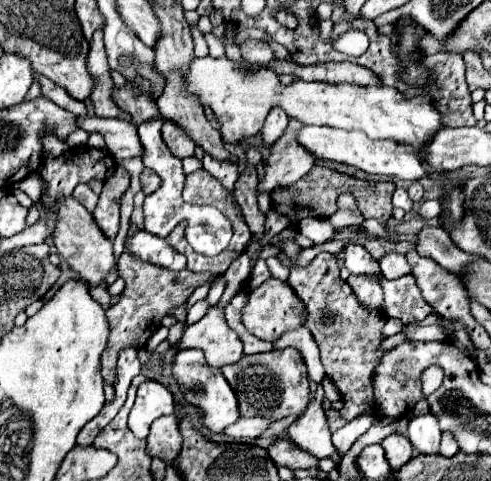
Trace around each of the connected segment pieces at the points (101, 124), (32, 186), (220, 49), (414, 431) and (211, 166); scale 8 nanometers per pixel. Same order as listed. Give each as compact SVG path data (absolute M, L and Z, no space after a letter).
M80 116L80 128L86 132L104 134L106 148L116 158L142 158L144 148L140 144L140 136L136 132L136 124L118 120L118 118L98 118L98 116Z
M30 174L30 176L26 176L22 182L18 182L14 188L26 192L34 202L38 202L40 196L42 196L42 178L36 176L36 174Z
M212 32L206 33L203 35L208 48L209 48L209 55L212 57L221 57L225 54L225 49L223 43L216 39Z
M432 414L414 416L408 424L408 438L418 454L438 454L442 432Z
M204 154L202 158L204 168L208 168L208 172L212 172L212 176L216 176L228 190L234 188L234 182L238 180L238 166L232 160L212 160L212 156Z

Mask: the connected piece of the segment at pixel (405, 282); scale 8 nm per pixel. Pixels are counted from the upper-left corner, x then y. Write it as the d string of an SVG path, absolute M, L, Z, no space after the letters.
M406 274L396 280L384 280L384 312L386 316L400 318L402 324L420 324L432 308L424 304L420 288L416 288L416 278Z

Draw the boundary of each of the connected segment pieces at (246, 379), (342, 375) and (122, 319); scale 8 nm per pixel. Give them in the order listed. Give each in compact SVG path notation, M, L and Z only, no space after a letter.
M296 348L244 356L238 364L224 366L222 374L238 396L242 416L258 416L258 414L268 416L270 410L270 416L278 420L288 414L302 416L306 412L310 400L308 374L306 374L306 364L302 360L302 354Z
M320 252L308 266L292 266L288 284L294 288L298 298L304 302L308 320L306 326L312 332L314 340L318 342L322 364L326 376L334 380L338 392L344 400L344 408L340 416L344 420L352 420L374 406L374 392L372 392L372 374L382 356L378 352L378 344L382 340L382 326L386 316L382 312L366 310L354 296L352 288L346 280L340 278L340 268L330 252Z
M128 250L122 252L120 264L118 264L118 276L126 280L126 288L120 296L120 300L106 310L106 318L110 322L110 338L108 348L102 354L102 376L112 386L114 384L114 372L116 372L116 356L124 348L144 348L148 338L160 328L160 322L166 314L170 314L174 308L184 304L188 296L204 284L204 274L194 274L190 270L172 272L168 268L160 268L156 264L148 264L140 260L138 256L132 256Z

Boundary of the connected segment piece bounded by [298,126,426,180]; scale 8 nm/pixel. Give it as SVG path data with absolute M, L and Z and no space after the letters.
M306 126L306 130L300 132L298 142L304 144L304 148L308 148L308 152L316 156L316 160L344 162L370 174L388 174L402 180L420 180L426 176L426 170L420 164L422 156L418 152L392 140L372 140L364 132L346 132L328 126Z

